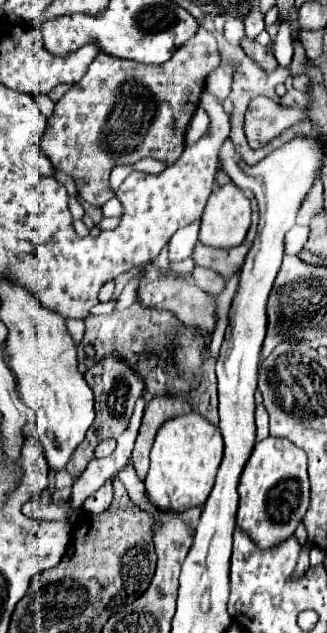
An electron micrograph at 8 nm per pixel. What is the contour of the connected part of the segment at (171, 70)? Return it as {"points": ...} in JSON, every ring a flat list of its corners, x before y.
{"points":[[200,28,200,32,192,40,188,40,188,44,184,44,184,48,180,48,180,52,176,52,176,56,168,60,168,64,160,66,140,64,100,52,88,66,84,78,56,102,54,114,48,118,46,132,40,140,40,148,50,156,52,164,56,164,56,170,74,178,78,194,84,202,102,206,114,196,108,178,110,170,116,164,136,162,138,158,150,156,172,166,180,158,180,154,184,152,186,128,196,108,200,106,200,94,204,92,206,78,216,70,216,66,220,66,216,38,206,28]]}

